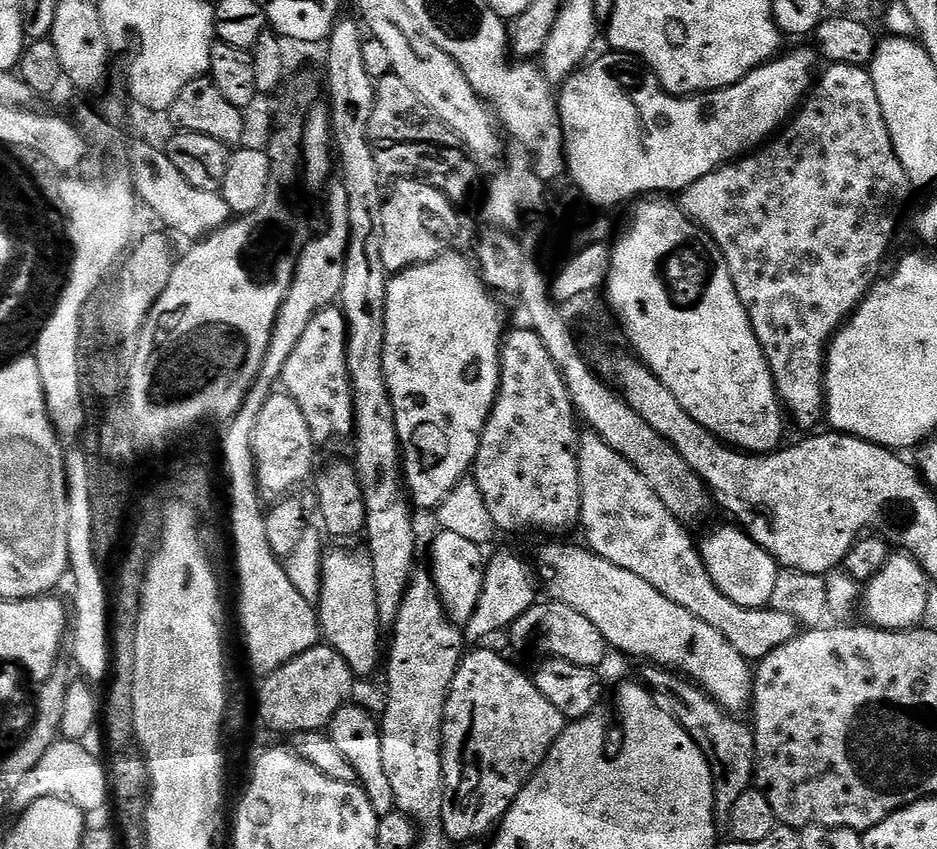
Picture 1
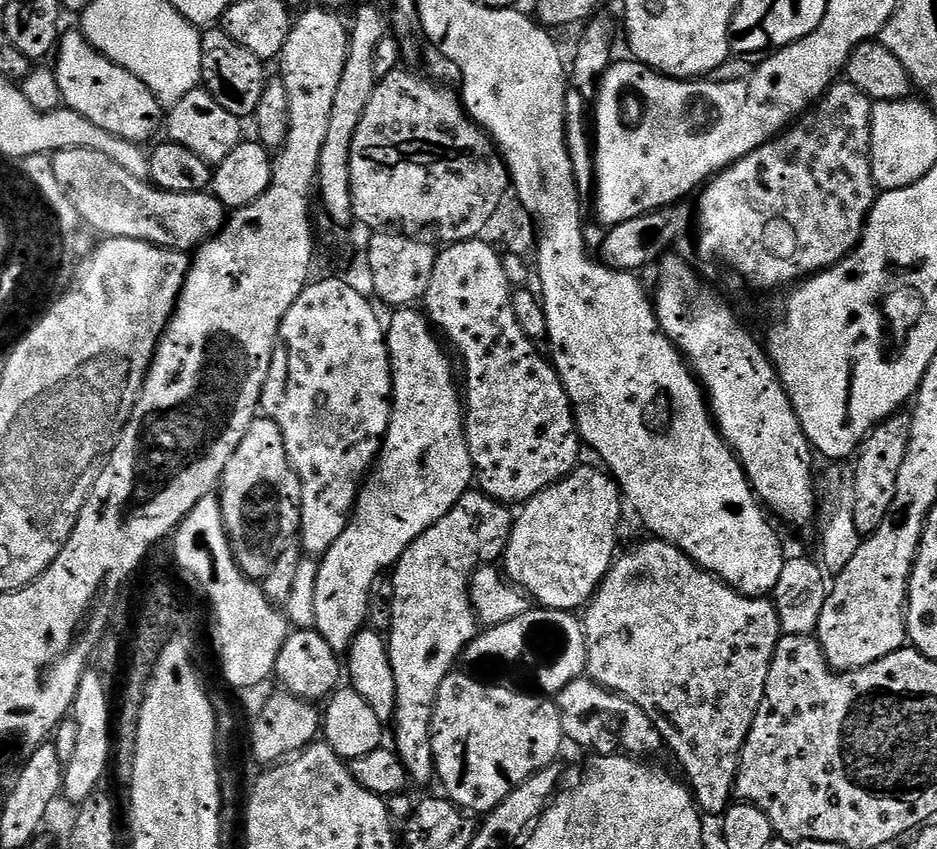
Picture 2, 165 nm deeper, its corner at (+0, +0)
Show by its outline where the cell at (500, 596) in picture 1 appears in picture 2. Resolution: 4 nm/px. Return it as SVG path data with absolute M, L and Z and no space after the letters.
M585 466L577 467L576 471L565 476L564 479L558 481L557 484L551 484L549 488L542 490L534 498L524 501L522 507L515 513L512 522L512 533L510 534L508 545L502 557L502 571L507 579L511 580L521 592L531 597L541 608L571 613L583 609L588 601L595 596L597 588L599 588L602 581L604 581L604 575L611 570L618 556L618 551L616 552L616 527L620 524L620 504L622 508L620 485L612 479L607 471L601 470L599 467L596 467L597 469L584 467Z

